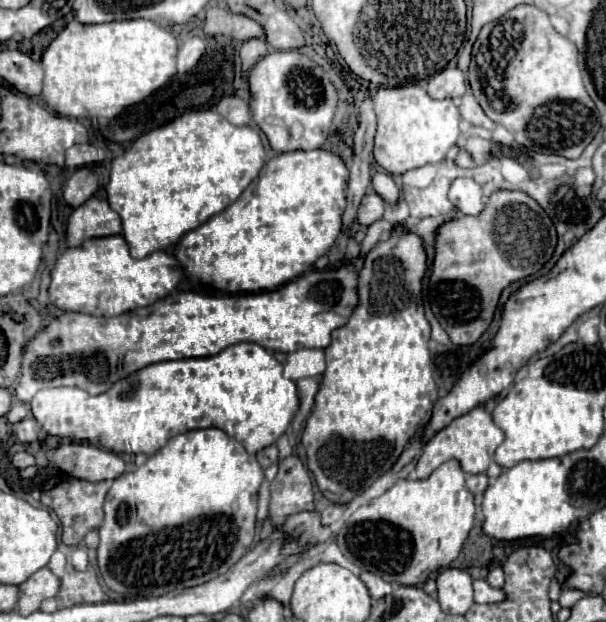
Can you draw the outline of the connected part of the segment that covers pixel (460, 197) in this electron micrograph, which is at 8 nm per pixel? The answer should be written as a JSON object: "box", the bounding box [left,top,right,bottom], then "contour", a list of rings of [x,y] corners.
{"box":[448,178,484,214],"contour":[[[456,178],[450,186],[448,198],[462,214],[480,214],[484,210],[482,188],[472,178]]]}

